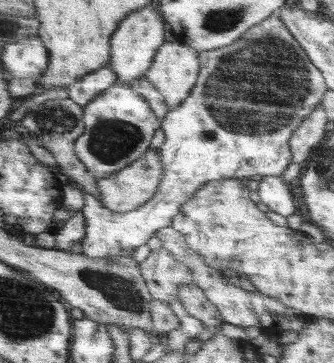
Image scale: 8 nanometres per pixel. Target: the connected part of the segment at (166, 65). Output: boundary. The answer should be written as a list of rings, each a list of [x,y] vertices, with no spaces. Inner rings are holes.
[[[165,42],[158,48],[144,78],[162,94],[166,106],[176,108],[189,94],[200,72],[198,51],[182,42]]]

